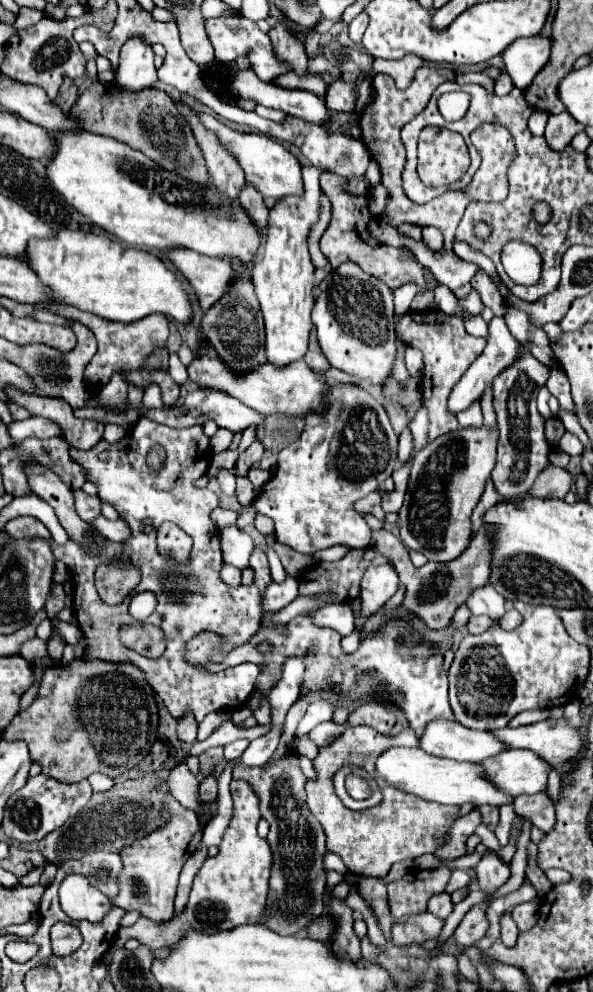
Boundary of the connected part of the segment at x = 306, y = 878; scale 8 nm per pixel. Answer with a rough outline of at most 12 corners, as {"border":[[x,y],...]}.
{"border":[[288,752],[236,764],[270,822],[264,924],[290,936],[324,912],[324,830]]}

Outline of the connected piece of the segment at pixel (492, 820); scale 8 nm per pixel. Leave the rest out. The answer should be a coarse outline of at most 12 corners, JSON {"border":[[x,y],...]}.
{"border":[[488,804],[478,808],[482,824],[490,830],[498,828],[500,816],[498,808],[488,808]]}

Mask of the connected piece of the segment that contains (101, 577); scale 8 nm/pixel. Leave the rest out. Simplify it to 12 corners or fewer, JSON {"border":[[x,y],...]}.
{"border":[[100,564],[96,588],[120,604],[140,582],[130,564]]}

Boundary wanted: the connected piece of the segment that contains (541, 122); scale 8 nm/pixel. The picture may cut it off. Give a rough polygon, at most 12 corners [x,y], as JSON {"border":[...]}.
{"border":[[534,112],[528,120],[534,136],[544,134],[546,112]]}

